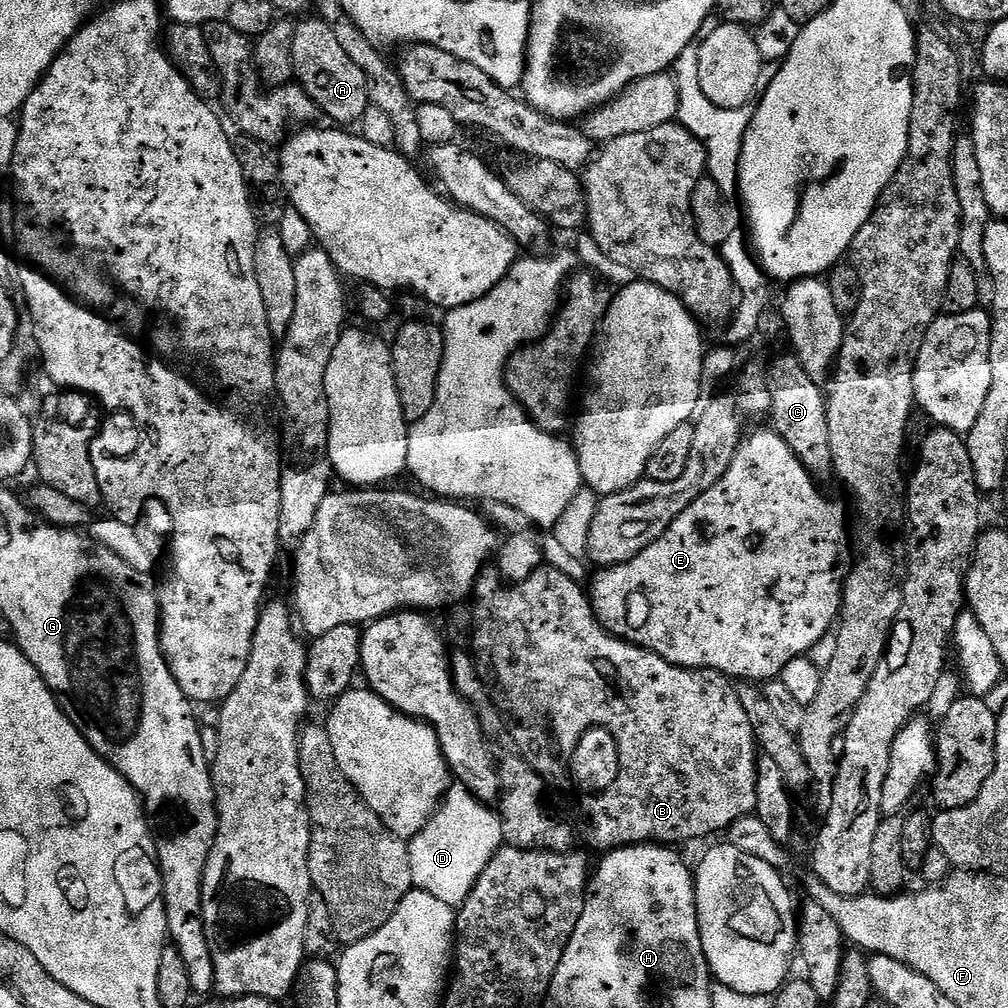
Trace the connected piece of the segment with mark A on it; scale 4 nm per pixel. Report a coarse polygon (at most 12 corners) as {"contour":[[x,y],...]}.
{"contour":[[301,19],[295,83],[329,121],[370,105],[366,74],[324,20]]}

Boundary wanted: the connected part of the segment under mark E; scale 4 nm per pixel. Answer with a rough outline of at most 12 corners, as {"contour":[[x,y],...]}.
{"contour":[[771,430],[646,550],[600,625],[775,681],[840,615],[844,512]]}

